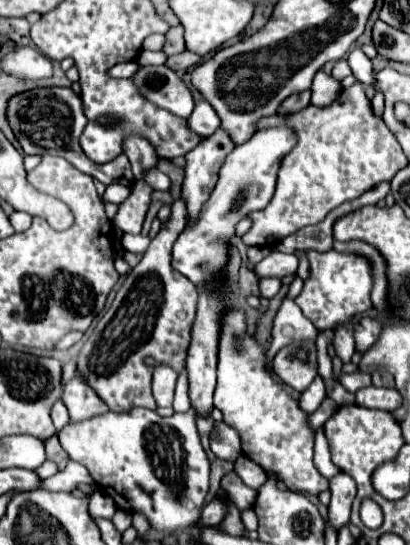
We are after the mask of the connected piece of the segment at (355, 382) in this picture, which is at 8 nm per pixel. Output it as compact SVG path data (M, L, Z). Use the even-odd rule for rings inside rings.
M355 370L355 372L351 372L351 374L341 374L341 376L339 376L339 382L341 382L341 386L343 386L345 390L357 392L357 390L367 388L367 386L371 384L371 376L369 376L367 372L363 372L363 370Z

